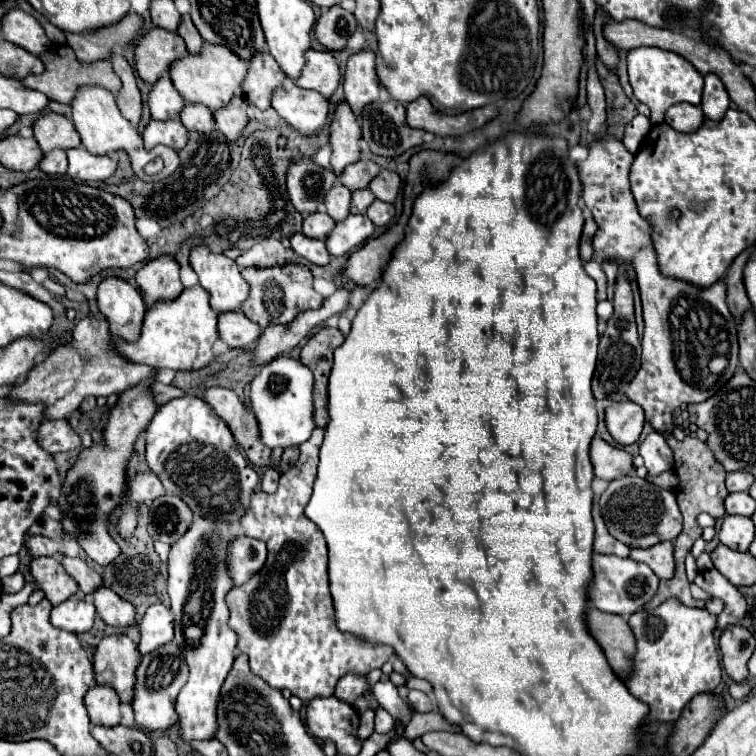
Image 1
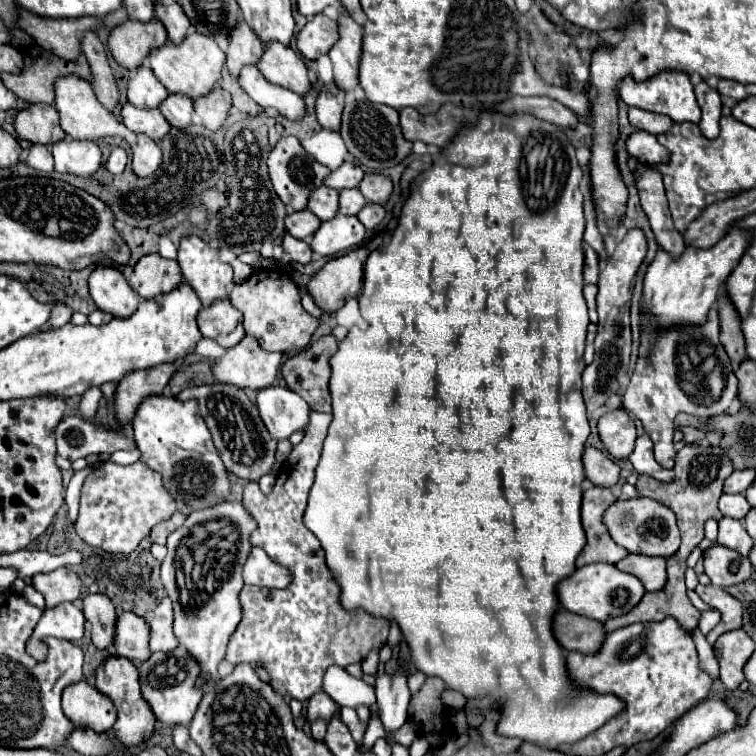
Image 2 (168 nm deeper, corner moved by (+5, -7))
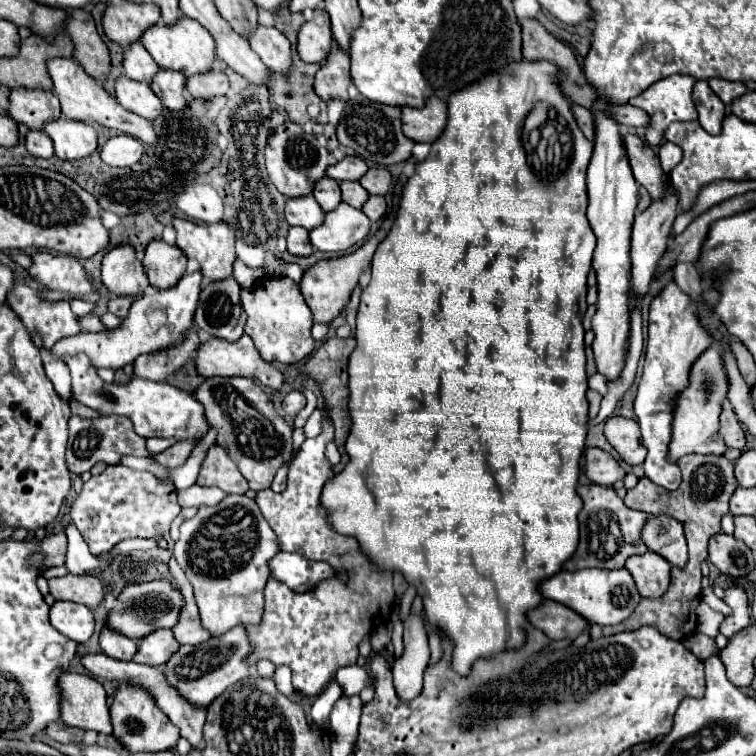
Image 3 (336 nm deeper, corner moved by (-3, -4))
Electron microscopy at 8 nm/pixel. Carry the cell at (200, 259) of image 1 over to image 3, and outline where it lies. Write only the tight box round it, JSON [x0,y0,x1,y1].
[173,220,235,282]

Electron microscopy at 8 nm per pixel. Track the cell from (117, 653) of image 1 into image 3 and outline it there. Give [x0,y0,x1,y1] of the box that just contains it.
[111,682,179,754]

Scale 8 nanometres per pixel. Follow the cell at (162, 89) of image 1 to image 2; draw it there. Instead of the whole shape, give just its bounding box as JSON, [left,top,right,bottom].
[127,67,167,109]

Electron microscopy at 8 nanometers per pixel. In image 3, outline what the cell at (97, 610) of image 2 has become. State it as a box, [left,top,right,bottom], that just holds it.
[99,624,137,660]

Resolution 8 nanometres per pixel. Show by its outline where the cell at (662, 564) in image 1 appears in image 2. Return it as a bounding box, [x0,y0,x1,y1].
[617,555,665,591]

